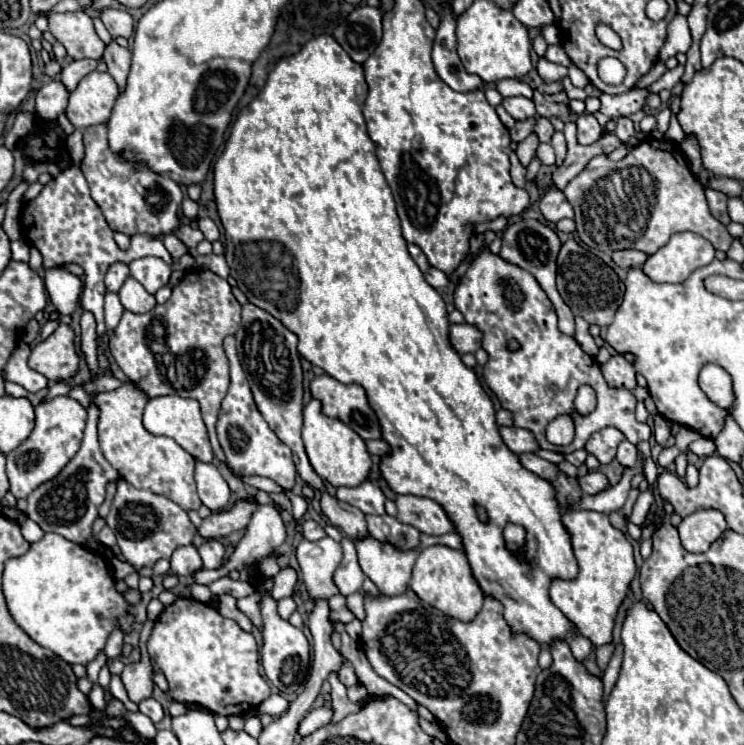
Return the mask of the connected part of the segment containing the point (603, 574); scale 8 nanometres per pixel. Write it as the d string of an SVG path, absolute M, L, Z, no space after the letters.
M589 510L565 512L561 516L561 522L571 534L573 554L577 558L579 572L571 580L553 578L549 586L549 598L575 626L577 634L589 638L595 648L611 644L617 610L625 600L629 582L637 572L633 560L633 548L623 536L623 532L619 532L609 524L607 514L589 512Z

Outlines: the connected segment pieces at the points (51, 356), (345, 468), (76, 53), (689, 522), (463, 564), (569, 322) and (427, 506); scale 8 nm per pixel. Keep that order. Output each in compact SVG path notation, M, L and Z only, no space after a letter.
M61 324L45 342L39 342L29 356L29 368L49 380L67 380L75 376L79 358L73 346L73 330Z
M313 398L303 410L303 442L315 472L333 486L359 486L367 480L371 470L371 456L367 452L365 440L351 430L339 418L329 418L321 412L321 402Z
M79 10L79 12L65 12L65 14L49 14L49 32L59 40L67 54L73 60L81 58L93 58L101 60L105 44L93 30L91 18Z
M699 510L685 516L677 530L685 550L705 552L727 530L727 522L719 510Z
M443 544L429 546L417 556L409 588L421 600L429 602L437 610L441 610L441 612L445 612L445 614L449 614L453 618L461 618L465 622L473 620L475 614L483 606L483 592L481 592L481 588L479 588L479 584L477 584L477 580L475 580L475 576L471 572L471 566L467 562L465 552L453 550L453 548L443 546Z
M519 220L515 224L509 224L503 232L503 246L501 246L501 252L499 256L527 272L531 272L535 276L535 280L539 282L539 286L545 290L547 298L553 302L555 310L559 312L559 330L567 336L575 336L575 316L573 312L569 310L569 306L563 302L563 298L559 296L557 292L557 286L555 286L555 274L557 274L557 254L559 254L559 248L561 248L561 242L555 234L555 230L551 230L549 226L537 222L537 220Z
M395 496L397 504L397 520L415 526L419 532L431 534L431 536L443 536L455 530L453 522L445 514L445 510L431 498L421 498L421 496Z

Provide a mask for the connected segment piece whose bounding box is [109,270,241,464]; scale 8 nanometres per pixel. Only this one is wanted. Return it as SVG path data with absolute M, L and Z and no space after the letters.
M209 270L185 274L173 288L173 296L147 314L125 312L109 336L109 352L127 378L149 398L179 394L201 404L203 422L209 430L215 458L227 464L217 442L215 422L223 396L229 388L229 362L223 352L223 338L235 334L241 322L241 304L231 294L227 280Z

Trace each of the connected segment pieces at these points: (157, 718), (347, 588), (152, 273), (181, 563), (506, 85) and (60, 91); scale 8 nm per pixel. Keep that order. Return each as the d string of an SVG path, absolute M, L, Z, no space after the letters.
M155 698L143 700L143 702L139 704L139 712L143 712L145 716L149 716L155 724L163 720L163 708L161 708L161 704L159 704Z
M345 536L341 540L341 548L343 548L343 560L341 560L341 564L337 566L337 570L333 574L333 582L335 582L335 586L339 588L339 592L343 596L349 596L349 594L361 590L365 574L357 564L357 552L355 552L353 540L349 540Z
M155 256L133 260L129 268L131 268L131 276L139 280L149 294L155 294L159 288L163 288L169 282L169 274L171 274L169 266Z
M193 544L189 546L181 546L173 552L171 556L171 570L173 574L179 574L179 576L189 576L197 570L203 568L203 560L197 552L197 548Z
M507 78L495 84L495 88L501 92L501 96L527 96L533 98L533 90L529 84L517 80L517 78Z
M53 80L45 84L37 96L35 96L35 112L37 116L47 124L53 126L57 116L65 110L69 94L65 94L65 86L61 86L59 80Z

